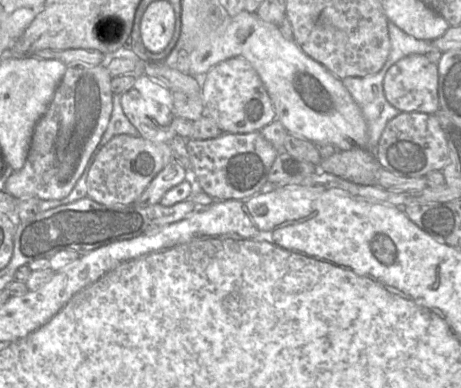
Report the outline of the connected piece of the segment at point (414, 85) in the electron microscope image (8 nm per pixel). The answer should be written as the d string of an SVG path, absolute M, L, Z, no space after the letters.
M422 54L408 55L388 69L383 89L387 101L401 112L435 114L439 109L438 66Z

